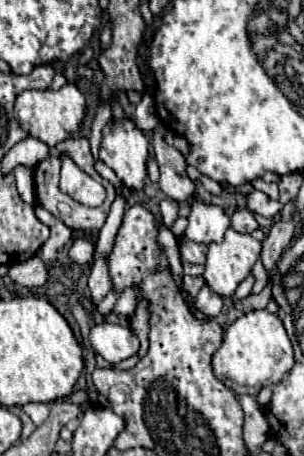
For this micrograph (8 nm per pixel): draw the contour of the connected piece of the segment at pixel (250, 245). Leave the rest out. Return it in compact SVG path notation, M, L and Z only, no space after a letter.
M229 228L221 244L211 242L205 264L205 282L223 298L231 298L239 282L251 272L261 254L261 242L251 234Z

